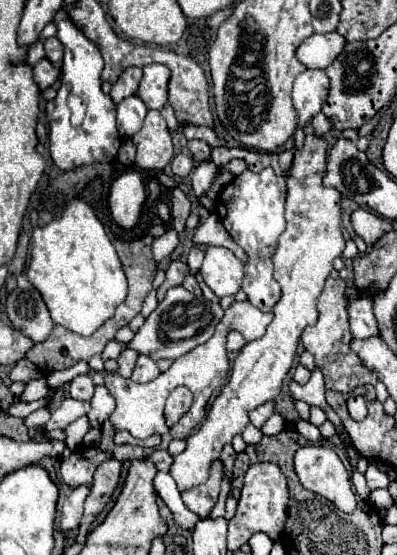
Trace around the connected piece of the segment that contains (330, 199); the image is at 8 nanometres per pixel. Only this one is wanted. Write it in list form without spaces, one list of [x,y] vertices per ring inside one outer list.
[[[311,119],[303,125],[305,145],[303,149],[293,147],[293,163],[287,173],[287,203],[285,203],[285,219],[287,229],[277,241],[277,249],[273,253],[275,279],[281,285],[283,297],[273,307],[273,321],[269,323],[265,335],[261,339],[249,341],[235,357],[231,377],[223,391],[213,401],[205,423],[197,433],[187,439],[187,447],[181,455],[173,457],[169,467],[169,475],[173,475],[179,493],[197,487],[207,481],[211,463],[219,459],[221,449],[231,443],[231,439],[243,433],[249,423],[247,413],[269,399],[275,399],[281,391],[283,379],[291,369],[293,357],[297,353],[299,337],[305,327],[315,323],[317,319],[317,297],[333,271],[333,259],[341,255],[345,247],[343,231],[341,231],[341,193],[333,187],[323,185],[325,163],[327,163],[327,141],[319,137],[311,125]]]

